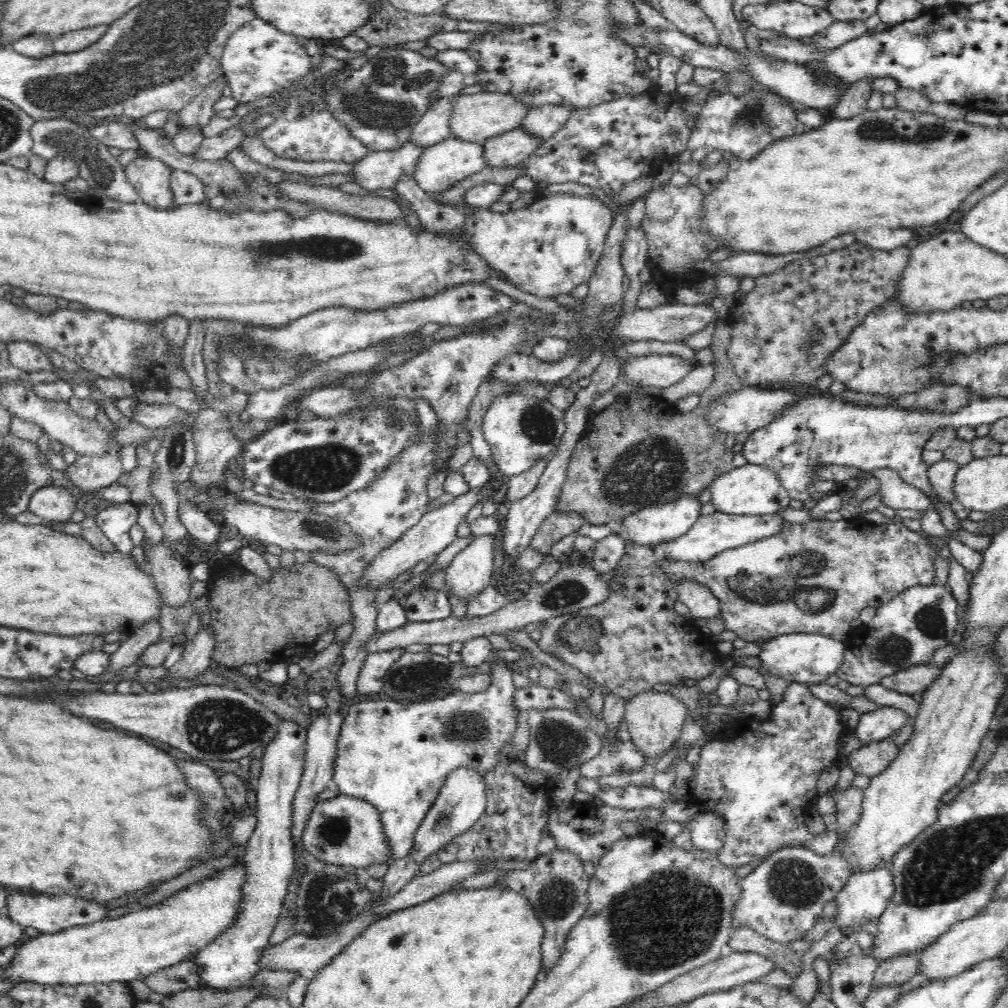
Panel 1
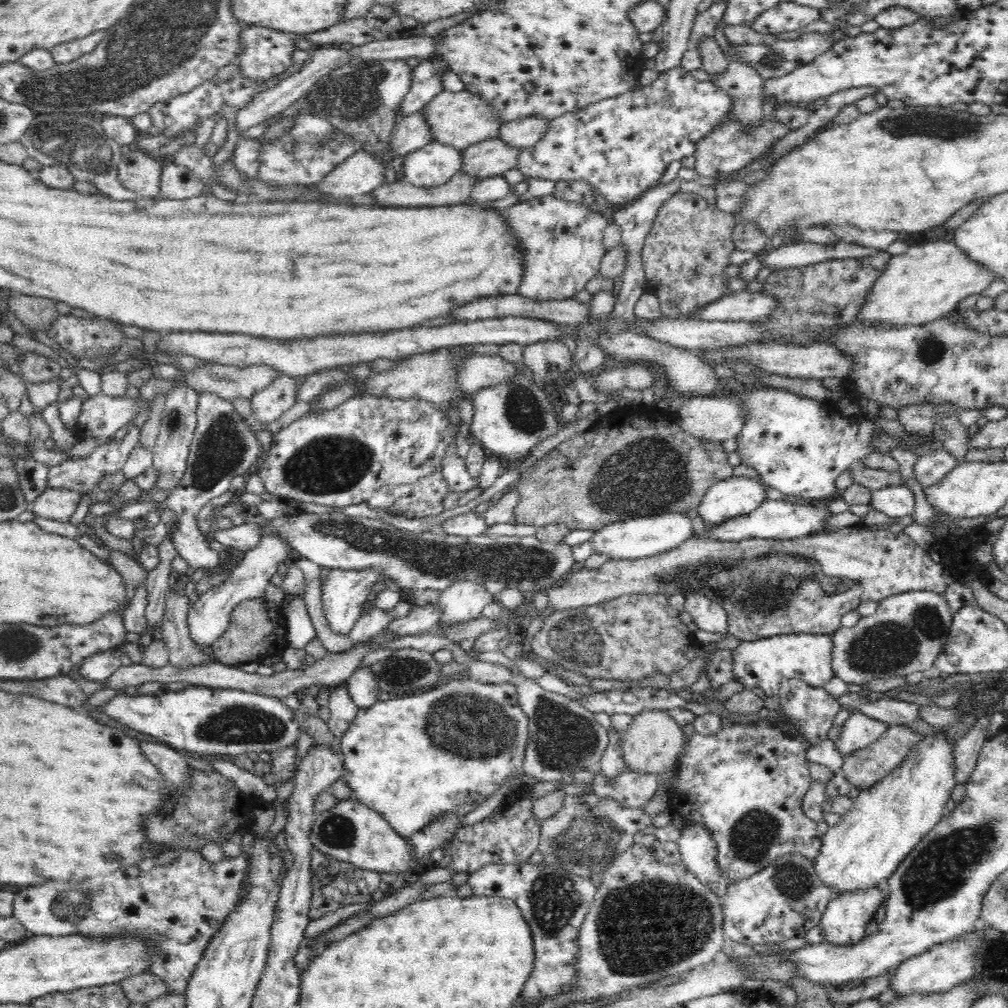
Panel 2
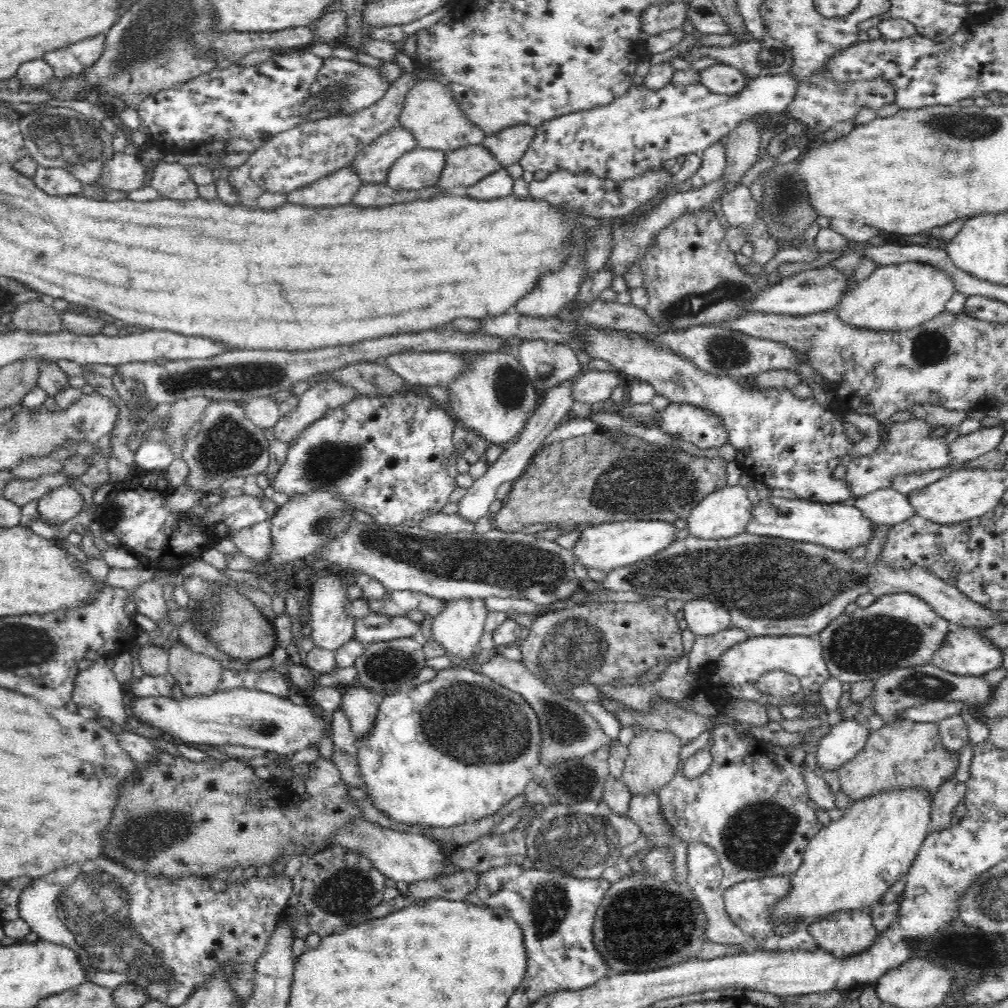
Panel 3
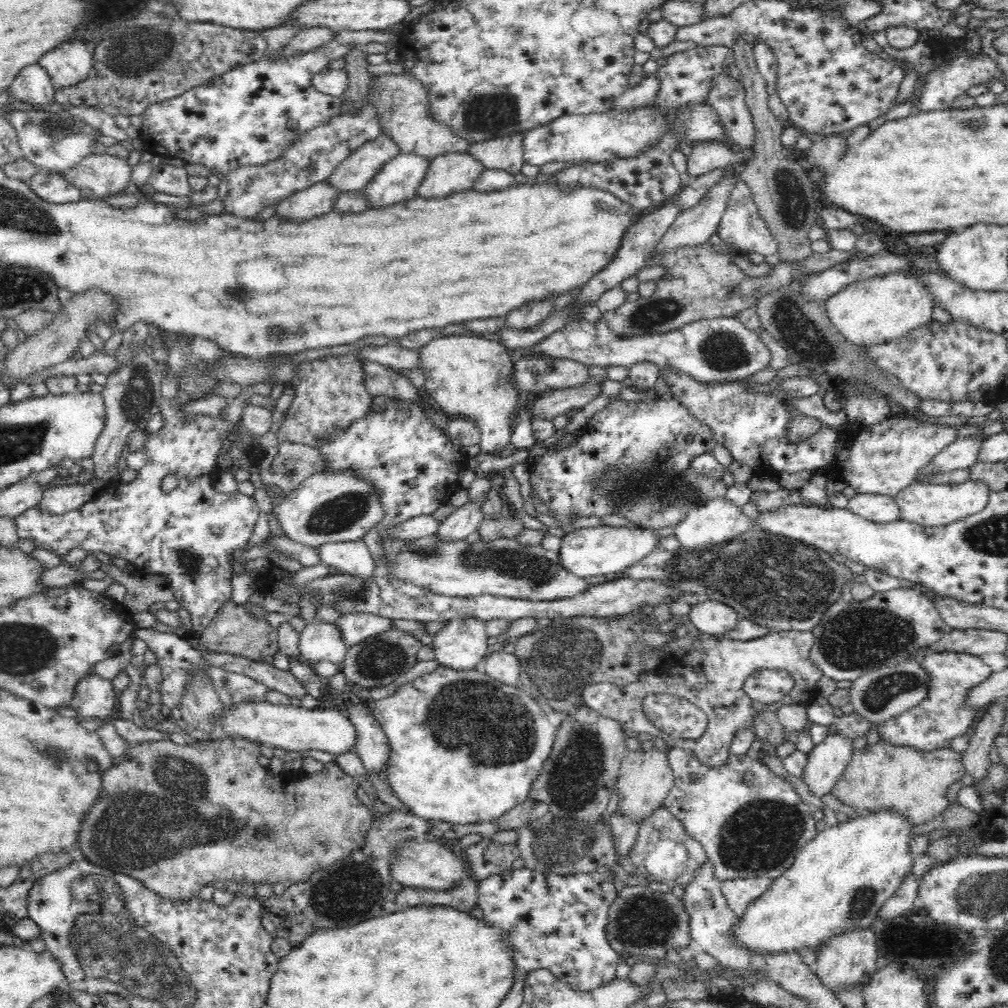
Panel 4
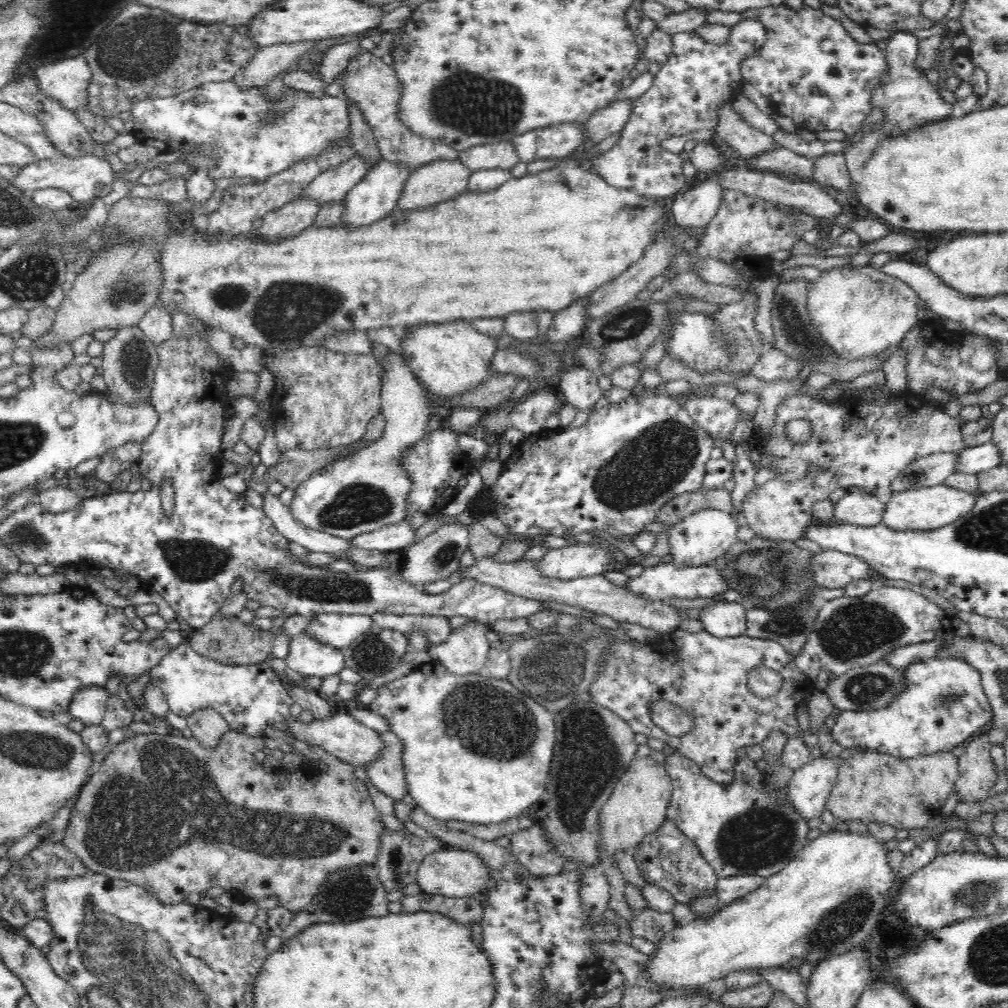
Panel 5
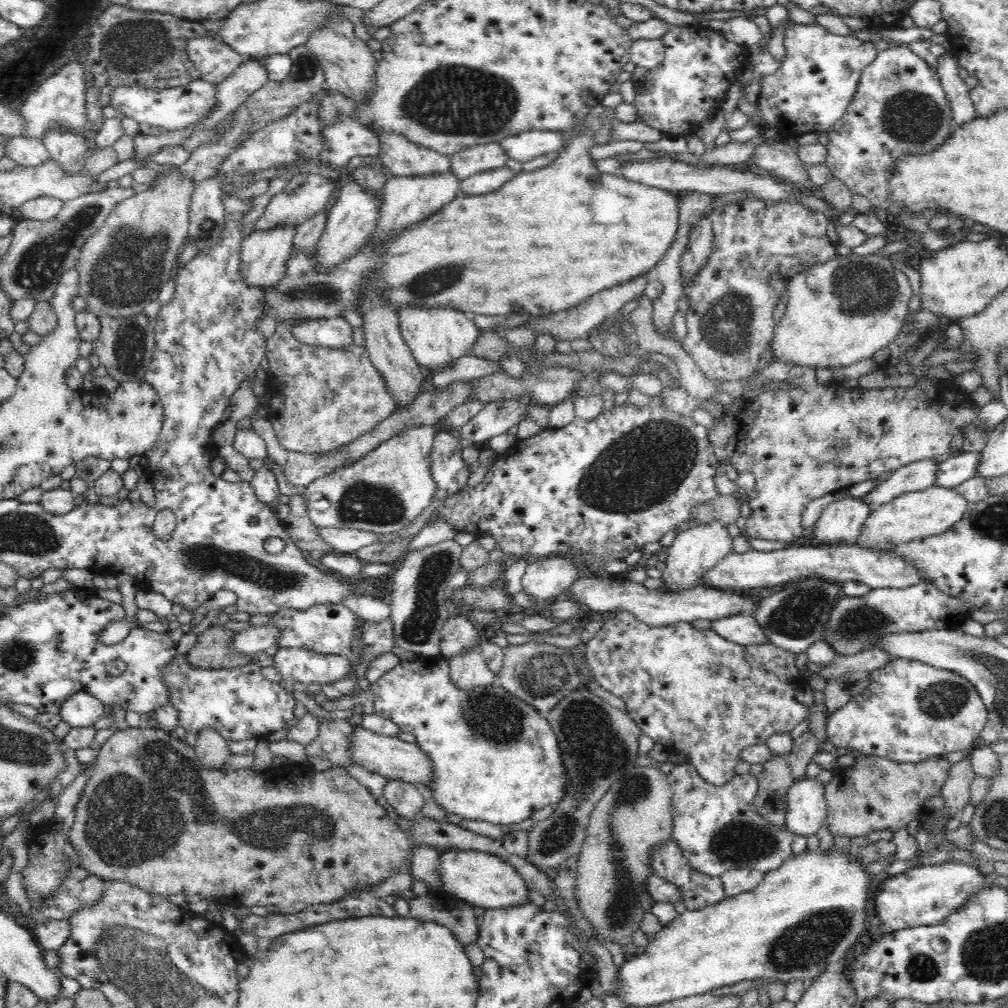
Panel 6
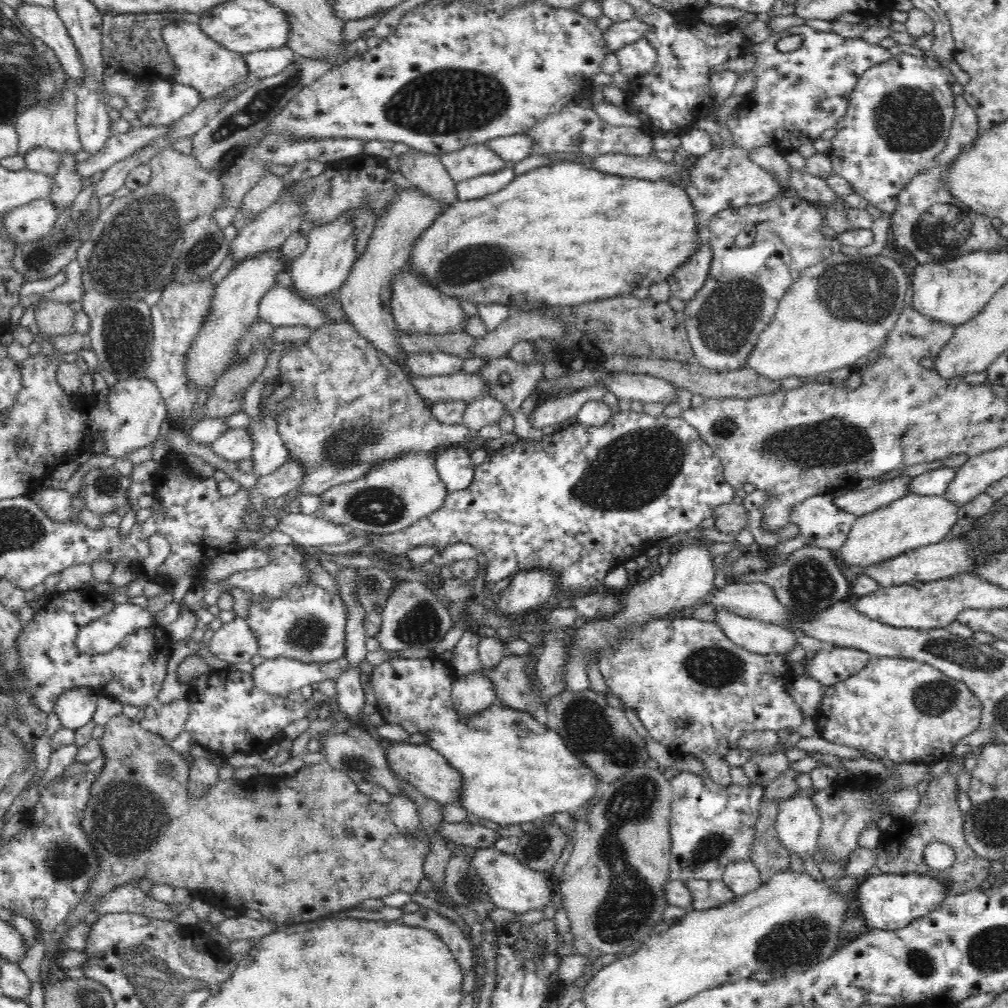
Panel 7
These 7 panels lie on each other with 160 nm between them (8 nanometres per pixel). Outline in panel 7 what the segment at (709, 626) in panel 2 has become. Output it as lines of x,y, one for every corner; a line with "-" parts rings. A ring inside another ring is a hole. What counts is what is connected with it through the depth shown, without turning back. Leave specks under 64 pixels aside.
718,611
715,623
734,644
762,655
786,654
797,643
796,636
787,628
728,611

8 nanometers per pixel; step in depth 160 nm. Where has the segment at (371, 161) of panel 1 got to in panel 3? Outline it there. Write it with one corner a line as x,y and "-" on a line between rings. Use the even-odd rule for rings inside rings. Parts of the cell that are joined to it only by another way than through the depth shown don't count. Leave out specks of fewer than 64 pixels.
351,163
312,184
288,192
287,201
306,207
335,207
350,204
362,185
364,182

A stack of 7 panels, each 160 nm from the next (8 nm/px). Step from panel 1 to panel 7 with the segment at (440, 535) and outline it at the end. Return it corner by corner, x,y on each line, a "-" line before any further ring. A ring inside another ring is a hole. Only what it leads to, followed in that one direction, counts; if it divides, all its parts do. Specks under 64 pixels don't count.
278,656
266,659
253,670
253,683
268,694
286,698
289,692
300,690
302,686
310,686
323,680
336,680
346,668
346,657
317,663

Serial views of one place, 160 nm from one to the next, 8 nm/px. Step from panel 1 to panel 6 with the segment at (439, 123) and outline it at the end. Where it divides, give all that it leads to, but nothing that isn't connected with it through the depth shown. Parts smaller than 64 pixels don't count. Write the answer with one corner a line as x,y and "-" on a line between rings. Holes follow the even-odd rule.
319,173
296,175
288,181
279,193
270,199
264,216
256,221
255,229
264,230
264,228
272,228
272,224
302,224
302,222
314,216
315,212
325,210
336,189
337,182
341,182
341,176
337,176
337,179
334,179

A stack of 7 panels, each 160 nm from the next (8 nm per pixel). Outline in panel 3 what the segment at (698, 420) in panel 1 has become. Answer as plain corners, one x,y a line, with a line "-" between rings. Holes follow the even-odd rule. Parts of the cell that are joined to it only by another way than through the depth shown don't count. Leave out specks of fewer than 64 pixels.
599,429
595,432
579,435
564,439
562,441
553,441
552,443
542,446
531,458
530,464
526,471
520,478
513,482
511,492
507,495
507,503
502,505
501,509
495,515
495,528
498,528
504,532
518,532
522,530
524,526
530,524
549,524
552,526
573,526
578,527
585,524
587,527
597,524
604,524
611,521
637,521
637,520
667,520
668,522
676,522
678,519
687,519
691,510
708,494
715,492
716,489
725,488
728,485
727,482
727,461
723,459
716,449
714,450
714,456
696,456
692,453
667,447
658,447
652,443
648,443
645,439
637,436
626,435
621,436
618,430
603,430

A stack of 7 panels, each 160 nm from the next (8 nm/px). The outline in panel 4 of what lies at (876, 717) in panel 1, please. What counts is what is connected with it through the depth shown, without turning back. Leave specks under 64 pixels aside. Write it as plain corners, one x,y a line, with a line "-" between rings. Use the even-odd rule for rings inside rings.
839,732
830,733
814,745
803,781
818,798
833,790
836,781
850,764
853,739

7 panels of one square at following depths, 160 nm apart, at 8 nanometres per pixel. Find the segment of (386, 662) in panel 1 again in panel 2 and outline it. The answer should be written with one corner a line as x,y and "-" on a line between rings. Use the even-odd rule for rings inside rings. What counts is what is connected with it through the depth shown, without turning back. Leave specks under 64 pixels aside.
368,665
356,669
347,680
350,696
359,708
368,708
376,704
380,687
376,678
377,666

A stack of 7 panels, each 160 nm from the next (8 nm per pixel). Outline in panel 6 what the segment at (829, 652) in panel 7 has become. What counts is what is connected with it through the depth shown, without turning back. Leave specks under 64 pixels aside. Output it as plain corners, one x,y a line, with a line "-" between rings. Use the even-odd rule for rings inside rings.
876,646
852,656
837,654
835,661
824,667
820,674
827,681
834,680
834,678
838,678
838,676
842,676
846,672
858,672
858,670
872,672
873,670
884,668
884,666
890,665
893,660
893,656
890,656
885,648

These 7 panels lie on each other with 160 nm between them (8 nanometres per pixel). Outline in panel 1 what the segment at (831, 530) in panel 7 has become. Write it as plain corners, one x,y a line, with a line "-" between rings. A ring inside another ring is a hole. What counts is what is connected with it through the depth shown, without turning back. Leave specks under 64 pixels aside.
877,468
871,473
880,481
882,502
890,508
906,508
924,512
932,507
931,498
916,486
907,484
891,468

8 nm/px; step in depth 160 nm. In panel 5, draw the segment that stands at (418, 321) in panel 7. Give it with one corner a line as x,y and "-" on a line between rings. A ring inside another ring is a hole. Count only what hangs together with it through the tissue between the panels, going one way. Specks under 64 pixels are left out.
454,319
452,322
428,323
411,328
409,338
401,341
403,358
414,372
426,392
442,399
459,399
482,384
492,380
492,360
498,352
495,340
478,332
469,319

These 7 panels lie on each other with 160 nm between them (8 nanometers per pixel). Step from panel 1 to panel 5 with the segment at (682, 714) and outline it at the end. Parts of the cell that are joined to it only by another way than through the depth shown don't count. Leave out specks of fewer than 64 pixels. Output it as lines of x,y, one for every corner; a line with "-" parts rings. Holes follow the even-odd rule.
634,755
624,774
615,784
610,798
602,807
599,839
606,849
609,859
619,851
634,850
643,839
660,829
667,820
667,810
673,791
673,782
662,764
650,756

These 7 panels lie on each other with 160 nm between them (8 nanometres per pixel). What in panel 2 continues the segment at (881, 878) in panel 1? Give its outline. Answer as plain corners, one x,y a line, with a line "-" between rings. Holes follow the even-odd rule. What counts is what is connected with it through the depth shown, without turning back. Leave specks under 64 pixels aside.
879,886
840,892
827,904
820,926
826,940
836,945
856,945
868,923
886,902

